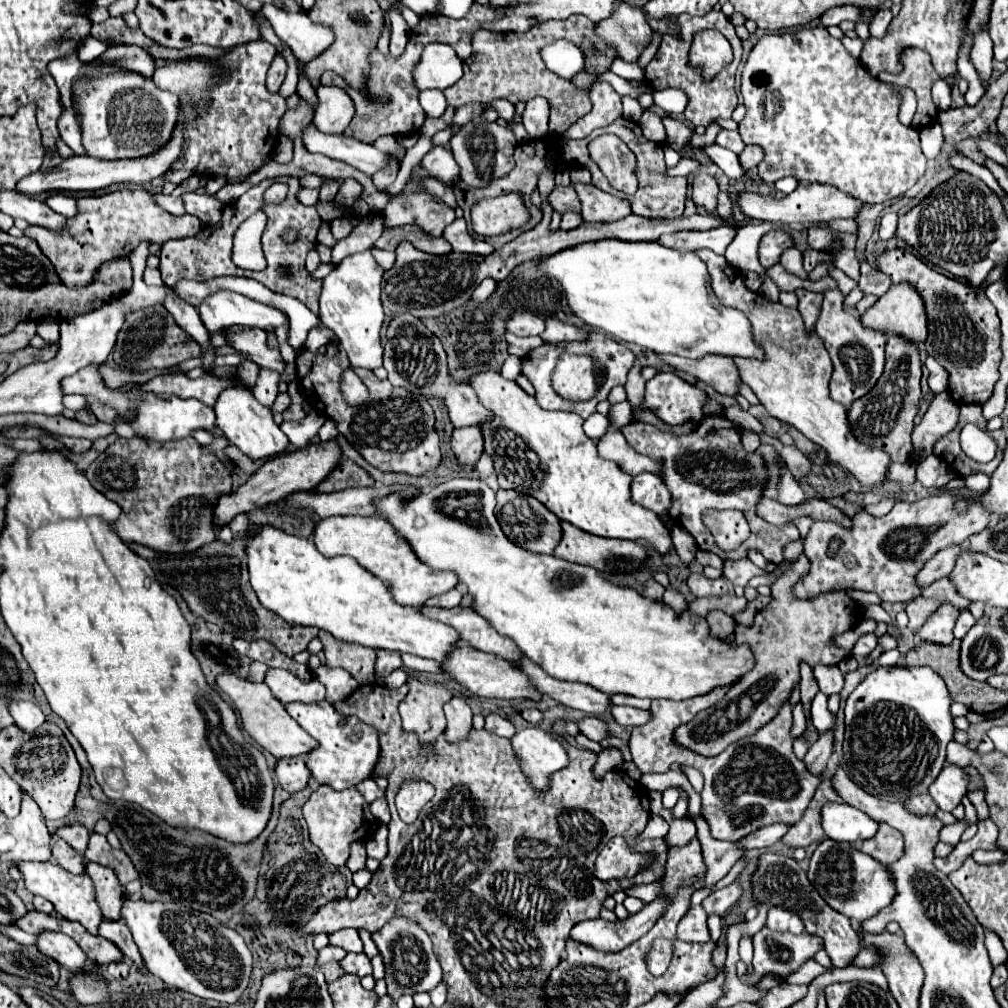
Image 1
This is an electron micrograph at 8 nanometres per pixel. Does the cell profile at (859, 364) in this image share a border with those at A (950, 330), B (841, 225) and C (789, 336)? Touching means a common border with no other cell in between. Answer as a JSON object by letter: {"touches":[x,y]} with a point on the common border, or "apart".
{"A":"apart","B":"apart","C":{"touches":[832,372]}}

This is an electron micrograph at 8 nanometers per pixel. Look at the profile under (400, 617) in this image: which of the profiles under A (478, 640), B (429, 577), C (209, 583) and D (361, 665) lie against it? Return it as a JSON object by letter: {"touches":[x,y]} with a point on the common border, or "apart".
{"A":{"touches":[442,622]},"B":{"touches":[367,570]},"C":{"touches":[259,599]},"D":{"touches":[345,640]}}

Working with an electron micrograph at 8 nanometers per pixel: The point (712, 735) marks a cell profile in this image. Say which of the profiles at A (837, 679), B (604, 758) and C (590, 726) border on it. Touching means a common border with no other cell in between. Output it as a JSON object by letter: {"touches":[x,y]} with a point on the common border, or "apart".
{"A":{"touches":[824,664]},"B":"apart","C":"apart"}

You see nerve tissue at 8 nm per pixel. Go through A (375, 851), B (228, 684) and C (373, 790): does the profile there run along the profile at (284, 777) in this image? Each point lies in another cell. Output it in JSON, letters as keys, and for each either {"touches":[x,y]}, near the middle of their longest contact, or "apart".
{"A":"apart","B":{"touches":[291,756]},"C":"apart"}

